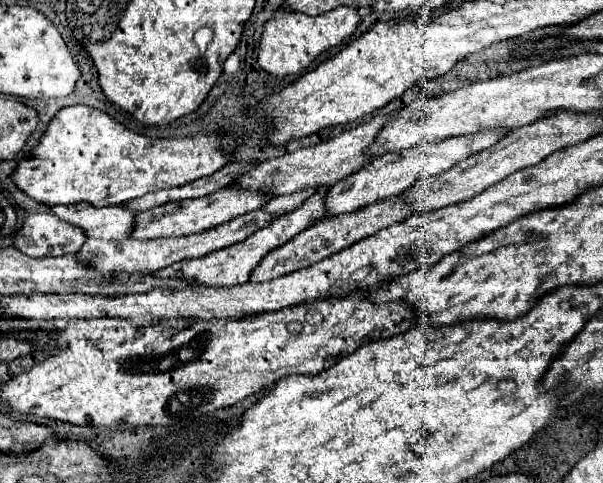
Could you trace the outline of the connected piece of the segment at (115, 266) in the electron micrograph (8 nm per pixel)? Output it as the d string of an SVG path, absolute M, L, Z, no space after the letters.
M259 209L255 213L247 213L247 217L235 217L235 221L227 221L227 225L221 225L221 227L217 225L217 229L207 229L207 233L195 233L191 237L171 237L171 239L159 239L159 241L135 241L133 237L123 239L123 241L87 239L85 245L79 251L79 257L83 261L91 263L103 275L111 275L111 273L117 273L117 271L127 271L127 273L159 271L167 265L173 265L175 261L201 257L205 253L235 245L235 243L247 239L249 235L253 235L255 231L263 229L265 225L269 225L273 219L275 217L271 217L269 213L263 213L263 209Z

